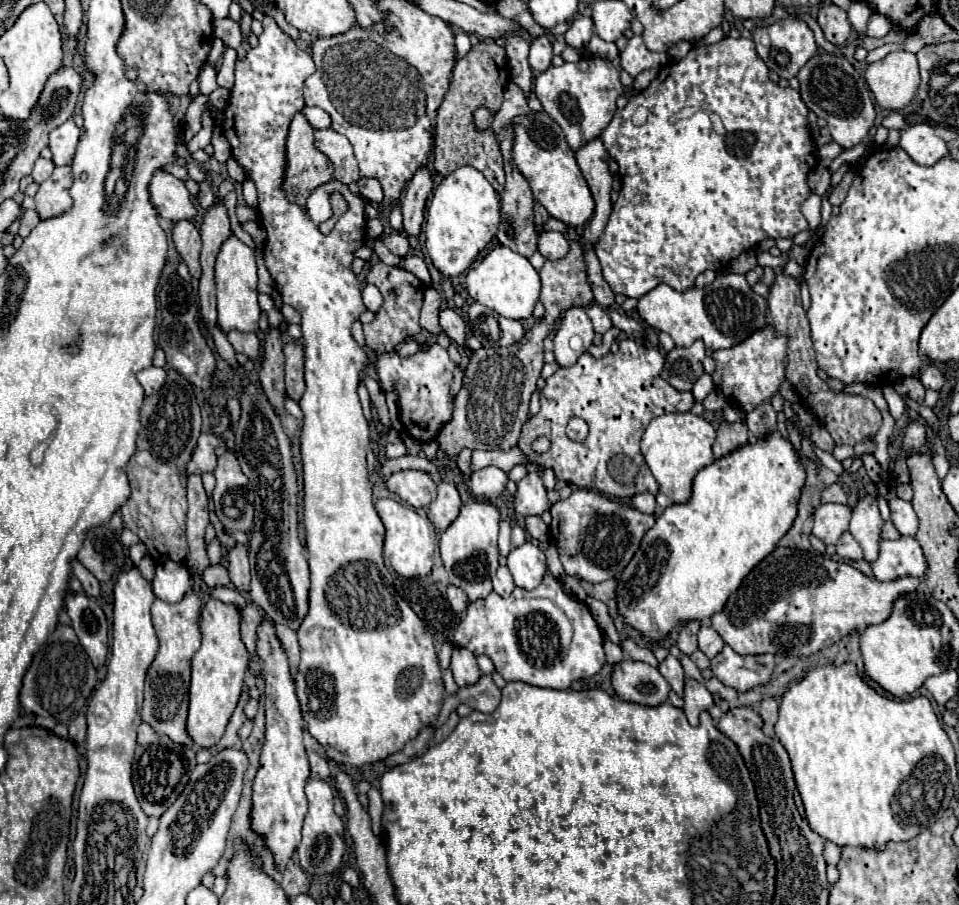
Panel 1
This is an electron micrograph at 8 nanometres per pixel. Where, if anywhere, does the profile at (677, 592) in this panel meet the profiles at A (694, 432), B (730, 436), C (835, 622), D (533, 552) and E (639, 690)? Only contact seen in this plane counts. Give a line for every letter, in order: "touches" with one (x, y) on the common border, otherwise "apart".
A: touches (692, 484)
B: touches (732, 452)
C: touches (742, 580)
D: apart
E: apart

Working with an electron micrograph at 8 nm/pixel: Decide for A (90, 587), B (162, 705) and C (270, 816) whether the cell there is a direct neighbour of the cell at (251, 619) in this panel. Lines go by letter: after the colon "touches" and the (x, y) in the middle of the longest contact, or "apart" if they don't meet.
A: apart
B: apart
C: touches (256, 634)

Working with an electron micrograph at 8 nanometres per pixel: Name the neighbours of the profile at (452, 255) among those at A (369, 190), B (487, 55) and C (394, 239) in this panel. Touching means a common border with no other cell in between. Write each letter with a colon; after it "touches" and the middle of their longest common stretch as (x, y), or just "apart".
A: apart
B: touches (475, 168)
C: apart

